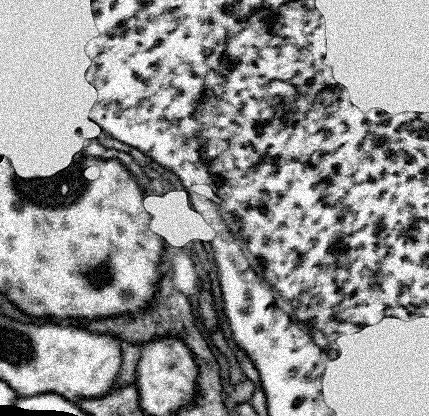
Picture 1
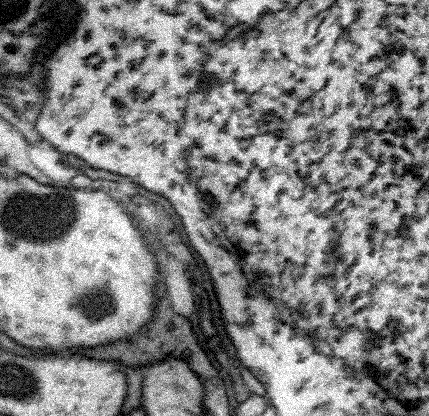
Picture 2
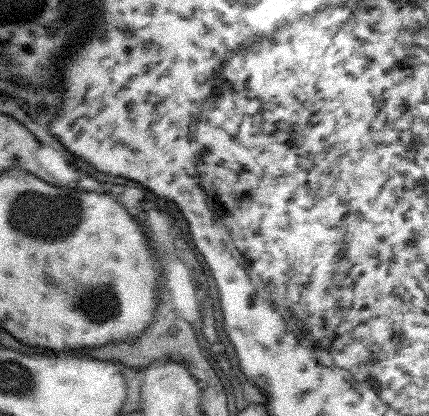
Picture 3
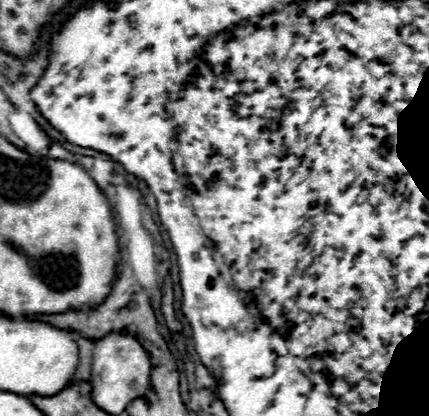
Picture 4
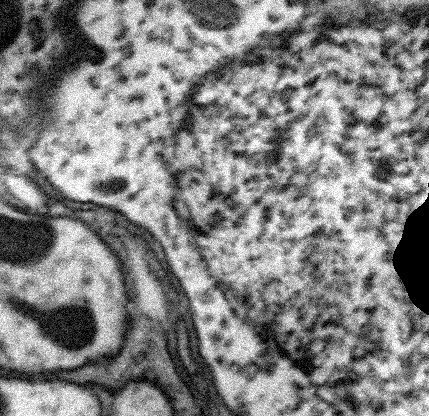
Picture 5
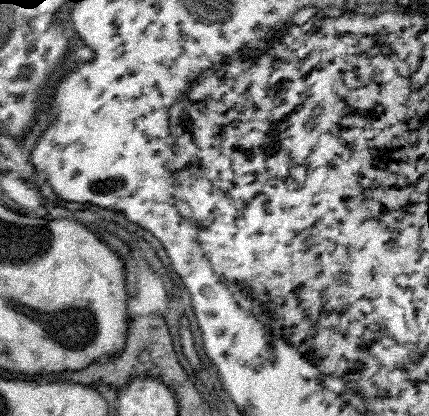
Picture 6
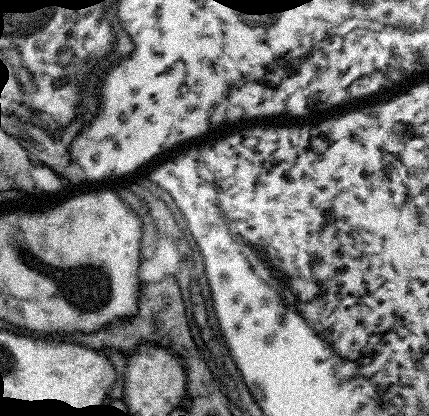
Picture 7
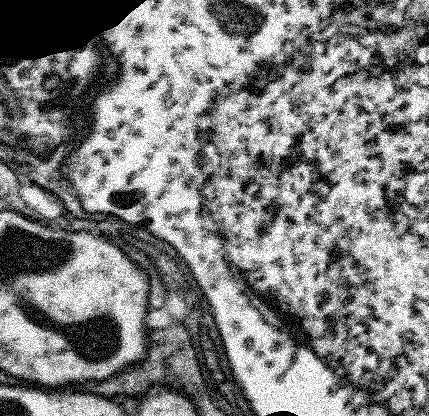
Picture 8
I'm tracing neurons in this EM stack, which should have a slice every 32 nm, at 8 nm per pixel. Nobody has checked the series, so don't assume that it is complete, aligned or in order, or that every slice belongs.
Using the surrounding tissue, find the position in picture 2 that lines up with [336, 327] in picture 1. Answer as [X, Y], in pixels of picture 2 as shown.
[339, 334]

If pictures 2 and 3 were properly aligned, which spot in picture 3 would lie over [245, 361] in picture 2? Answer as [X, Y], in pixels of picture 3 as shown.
[248, 369]

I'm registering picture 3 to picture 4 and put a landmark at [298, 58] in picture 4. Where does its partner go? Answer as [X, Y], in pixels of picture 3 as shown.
[317, 70]

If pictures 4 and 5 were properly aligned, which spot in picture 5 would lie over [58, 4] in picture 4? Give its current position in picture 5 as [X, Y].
[43, 62]

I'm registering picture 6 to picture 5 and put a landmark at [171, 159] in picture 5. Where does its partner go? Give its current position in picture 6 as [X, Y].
[169, 155]

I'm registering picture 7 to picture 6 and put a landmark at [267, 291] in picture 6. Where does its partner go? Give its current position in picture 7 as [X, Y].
[282, 257]

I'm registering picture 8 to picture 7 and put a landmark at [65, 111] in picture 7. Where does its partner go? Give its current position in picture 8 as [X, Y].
[52, 133]

